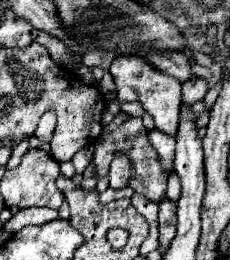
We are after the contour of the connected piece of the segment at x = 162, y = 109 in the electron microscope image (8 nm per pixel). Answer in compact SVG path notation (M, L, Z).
M118 55L110 69L108 69L114 77L116 83L117 98L114 102L110 102L103 113L102 123L108 124L119 114L119 106L124 102L140 101L144 111L150 113L154 117L156 129L174 135L178 129L178 121L180 121L180 109L182 109L182 91L180 91L180 81L176 81L174 77L160 73L160 69L152 67L146 59L138 57L138 55Z

